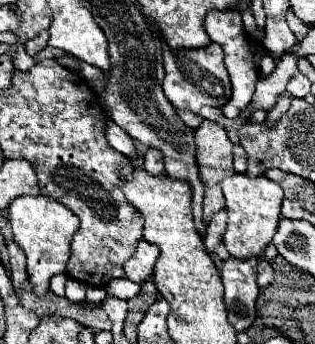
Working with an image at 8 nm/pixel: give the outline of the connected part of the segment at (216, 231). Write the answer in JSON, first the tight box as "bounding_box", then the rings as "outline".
{"bounding_box":[204,211,226,253],"outline":[[[218,211],[212,221],[208,223],[206,229],[206,237],[204,237],[204,245],[208,249],[208,253],[212,253],[220,243],[222,243],[222,235],[226,229],[226,211]]]}

